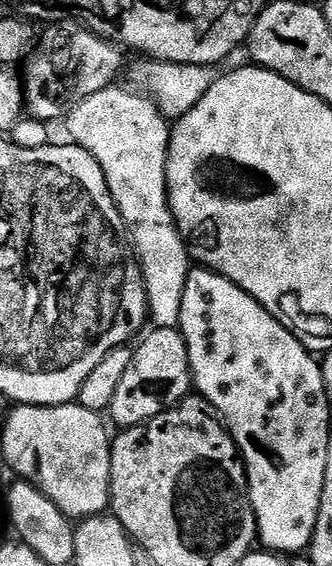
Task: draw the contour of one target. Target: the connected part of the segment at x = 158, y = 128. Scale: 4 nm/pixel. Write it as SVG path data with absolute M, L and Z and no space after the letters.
M139 62L143 63L132 69L131 79L137 86L144 87L152 100L135 91L126 91L120 85L112 85L74 107L69 122L74 146L83 147L99 162L109 193L121 217L130 225L133 251L143 270L150 322L155 327L178 328L181 297L185 293L187 274L193 269L193 260L171 216L171 202L167 196L167 150L172 128L167 119L178 121L185 117L185 113L213 89L221 71L218 66Z

